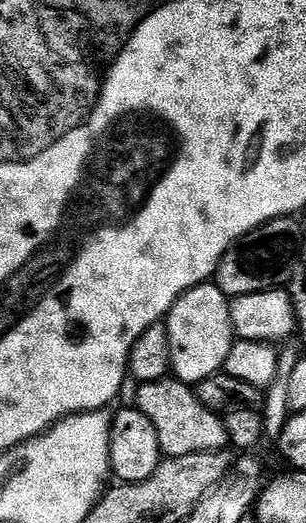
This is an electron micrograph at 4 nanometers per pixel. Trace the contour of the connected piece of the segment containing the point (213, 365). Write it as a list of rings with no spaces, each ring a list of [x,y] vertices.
[[[214,284],[190,288],[166,315],[170,336],[171,373],[181,382],[197,384],[221,373],[234,341],[232,303]]]

